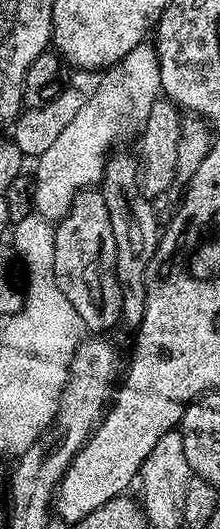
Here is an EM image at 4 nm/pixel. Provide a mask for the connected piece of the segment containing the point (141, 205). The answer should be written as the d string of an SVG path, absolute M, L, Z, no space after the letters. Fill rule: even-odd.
M111 156L100 182L104 203L108 203L108 219L112 219L112 235L116 239L116 256L113 258L114 274L122 292L121 328L137 331L142 326L146 306L146 272L148 263L158 246L160 221L154 214L140 184L140 161L134 157Z

